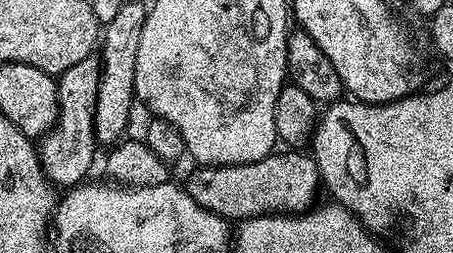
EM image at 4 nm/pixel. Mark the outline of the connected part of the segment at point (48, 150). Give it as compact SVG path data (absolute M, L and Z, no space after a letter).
M92 55L69 67L69 71L58 74L59 114L55 120L55 128L43 134L37 141L43 174L56 187L74 187L80 184L95 161L97 142L94 133L94 113L99 73L100 58Z

